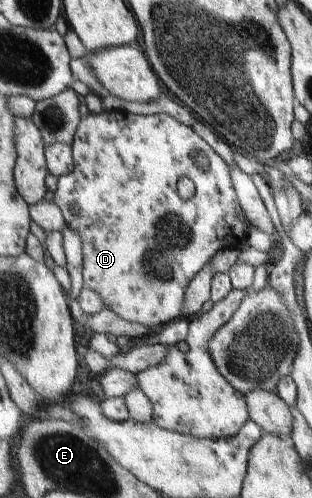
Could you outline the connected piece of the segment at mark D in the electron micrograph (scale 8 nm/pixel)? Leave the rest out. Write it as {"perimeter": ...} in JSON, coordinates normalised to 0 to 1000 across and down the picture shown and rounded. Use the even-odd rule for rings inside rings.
{"perimeter":[[[391,219],[321,225],[321,229],[288,227],[256,241],[256,251],[250,253],[250,261],[244,261],[244,271],[228,291],[237,337],[218,351],[189,357],[183,384],[170,396],[192,422],[199,422],[215,452],[231,454],[237,462],[250,462],[256,474],[263,474],[272,574],[301,578],[333,598],[333,606],[346,610],[346,616],[404,645],[462,651],[478,661],[497,663],[571,645],[590,633],[590,606],[596,606],[590,598],[599,592],[596,580],[638,546],[654,542],[660,530],[670,530],[705,502],[734,498],[769,500],[776,490],[792,488],[785,478],[788,450],[763,434],[763,418],[779,416],[756,388],[756,373],[750,373],[750,361],[744,361],[744,341],[734,337],[737,331],[638,267],[628,267],[625,259],[583,249],[583,245],[564,241],[561,235],[542,233],[535,227],[455,233],[394,223]],[[635,305],[654,305],[667,313],[667,321],[673,321],[673,333],[667,337],[641,337],[628,329],[628,313],[622,309],[635,309]],[[590,355],[612,359],[628,376],[622,394],[599,402],[590,402],[571,390],[571,365],[577,365],[577,357]],[[231,410],[250,414],[253,426],[231,428]]]}

